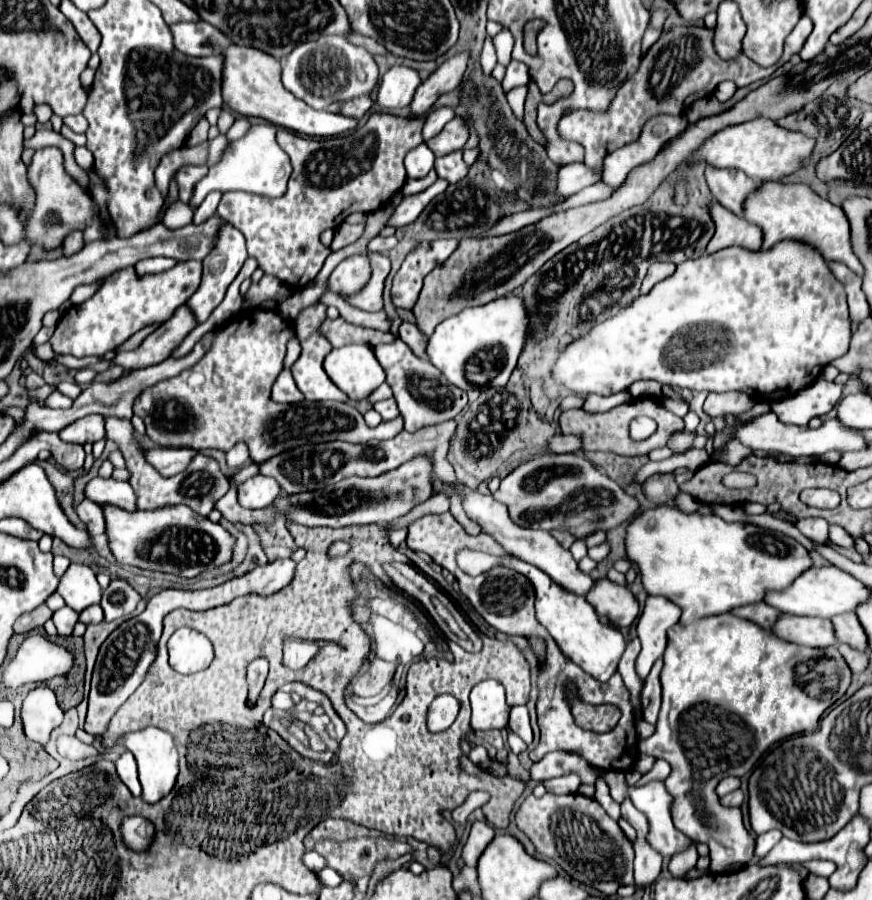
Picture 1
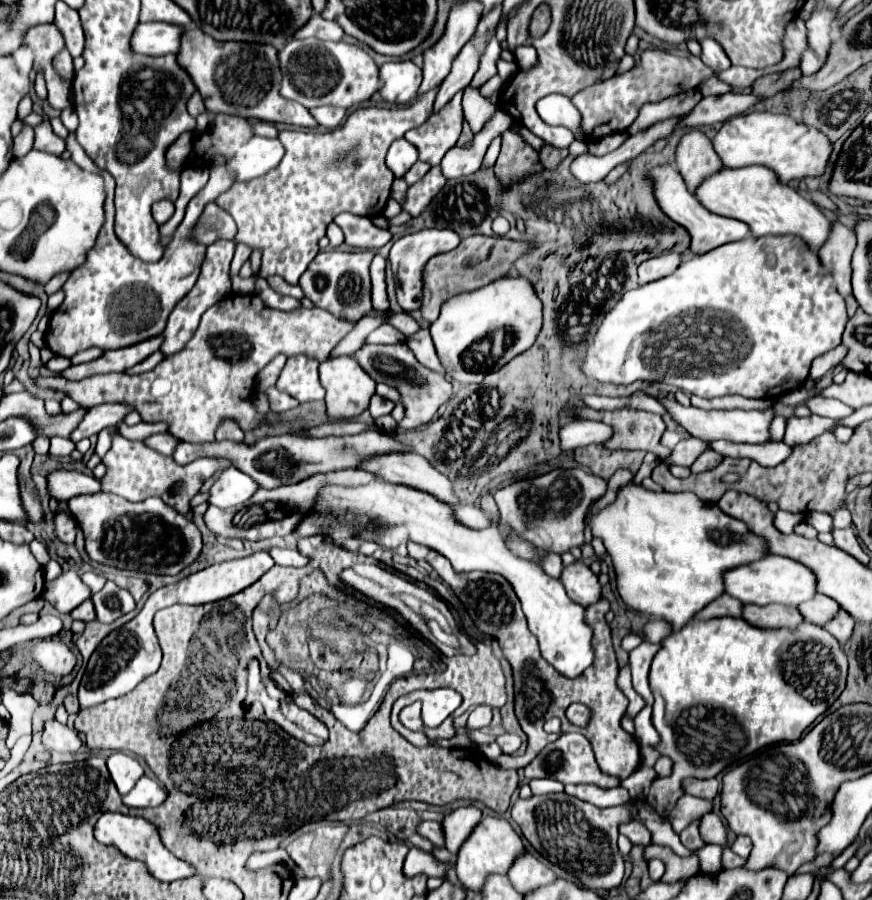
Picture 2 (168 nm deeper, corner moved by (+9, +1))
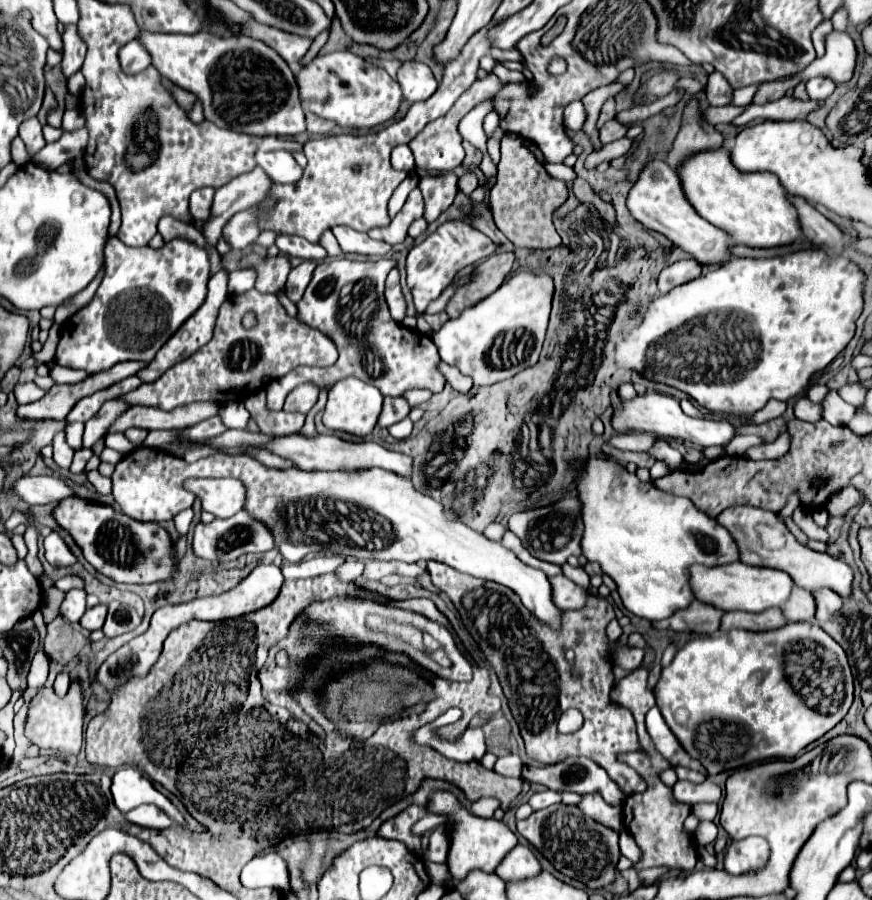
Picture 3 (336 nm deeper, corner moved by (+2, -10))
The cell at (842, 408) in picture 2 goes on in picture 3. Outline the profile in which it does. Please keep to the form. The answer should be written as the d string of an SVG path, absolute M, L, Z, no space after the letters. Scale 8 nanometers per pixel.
M799 397L797 401L795 401L795 417L797 419L801 419L801 421L809 421L809 423L813 423L813 421L821 421L823 419L823 407L821 405L817 405L817 403L811 403L809 399L805 399L805 397Z

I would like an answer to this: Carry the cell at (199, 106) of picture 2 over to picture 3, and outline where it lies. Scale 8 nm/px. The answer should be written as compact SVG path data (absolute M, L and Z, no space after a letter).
M171 85L171 93L173 93L175 101L177 101L177 103L187 111L187 113L191 113L193 105L197 103L197 97L195 97L193 93L189 93L189 91L181 89L181 87L175 87L175 85Z

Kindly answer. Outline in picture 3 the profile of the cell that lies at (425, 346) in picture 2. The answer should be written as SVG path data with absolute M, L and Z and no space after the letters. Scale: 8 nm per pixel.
M439 361L437 367L439 367L439 371L443 373L443 377L447 379L447 383L449 383L453 389L457 389L459 393L467 393L467 391L473 387L473 381L471 381L469 377L461 375L459 369L455 369L455 367L451 367L451 365L443 363L443 361Z

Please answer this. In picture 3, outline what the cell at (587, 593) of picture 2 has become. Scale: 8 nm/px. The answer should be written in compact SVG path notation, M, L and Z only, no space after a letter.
M557 575L551 577L551 587L553 587L553 601L559 609L569 611L569 609L581 609L583 605L587 605L587 589L573 583L571 579L567 579L565 575Z

